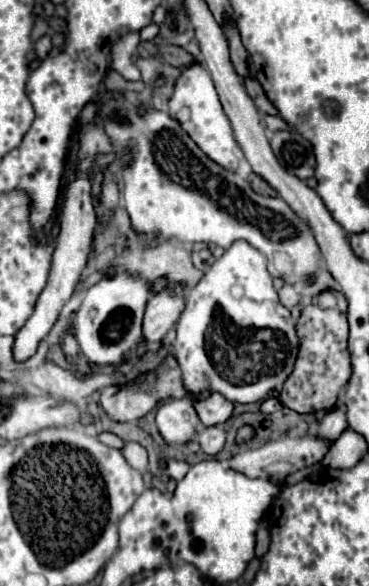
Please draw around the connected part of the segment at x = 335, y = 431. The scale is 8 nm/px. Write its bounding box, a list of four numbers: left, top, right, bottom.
[319,407,347,443]

